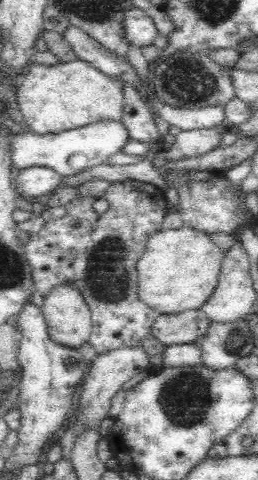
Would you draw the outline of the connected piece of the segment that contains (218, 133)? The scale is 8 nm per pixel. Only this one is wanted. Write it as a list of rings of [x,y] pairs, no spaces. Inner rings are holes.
[[[224,124],[209,129],[181,130],[176,135],[176,142],[171,149],[165,152],[165,155],[163,152],[159,154],[167,161],[207,154],[208,151],[221,146],[221,140],[227,129],[230,130],[230,127]]]

